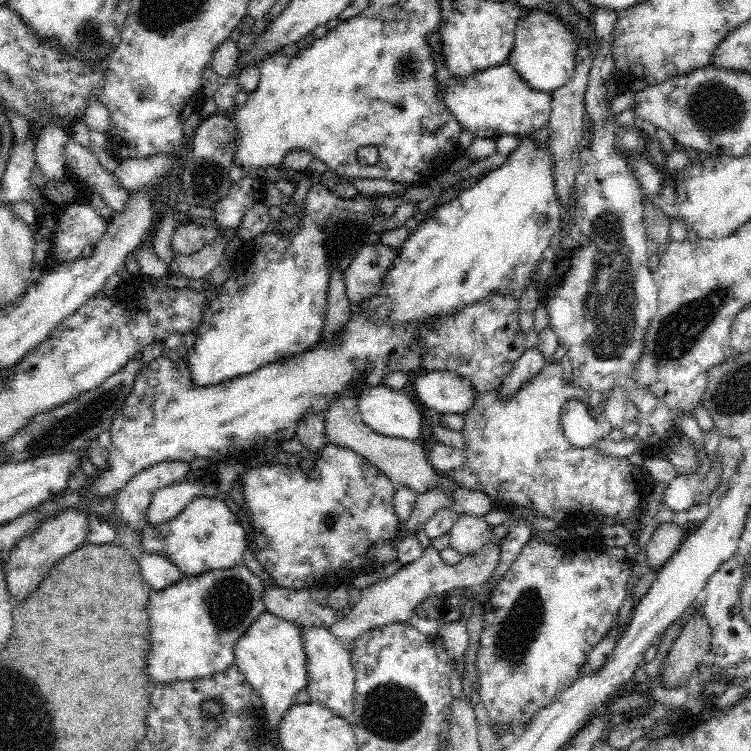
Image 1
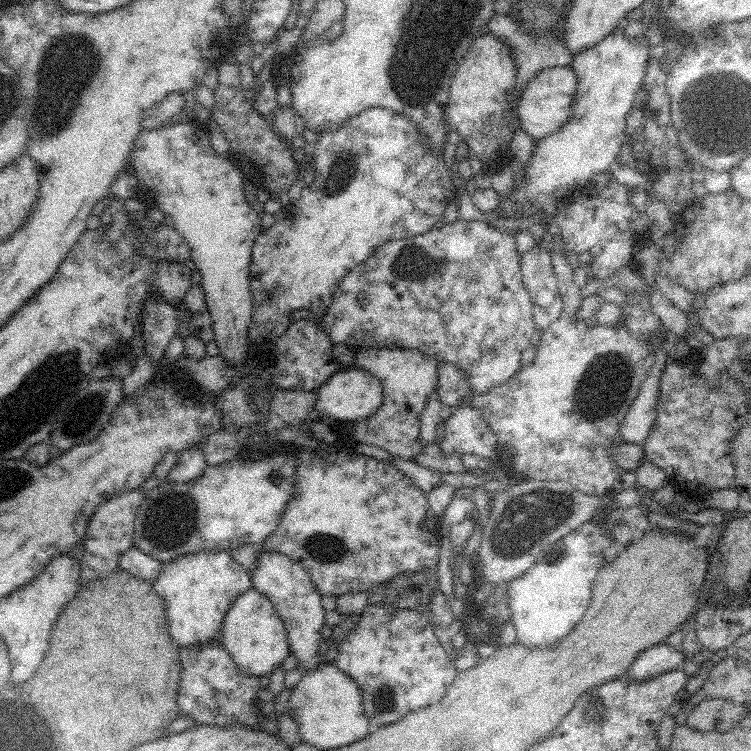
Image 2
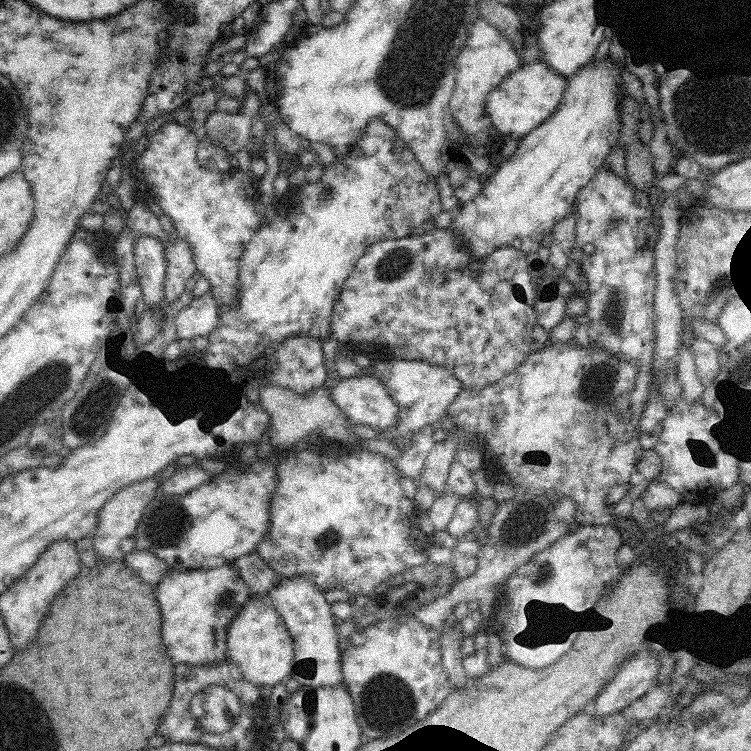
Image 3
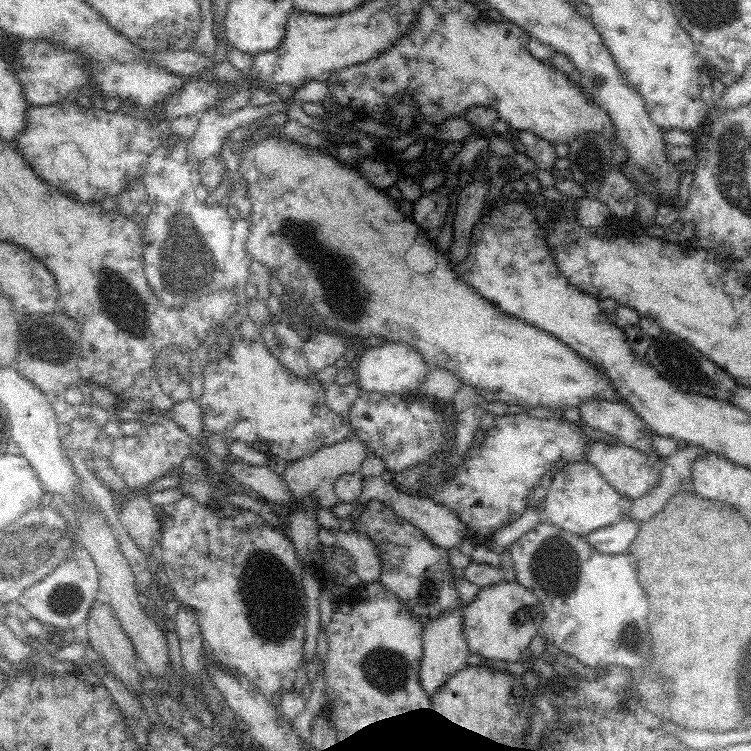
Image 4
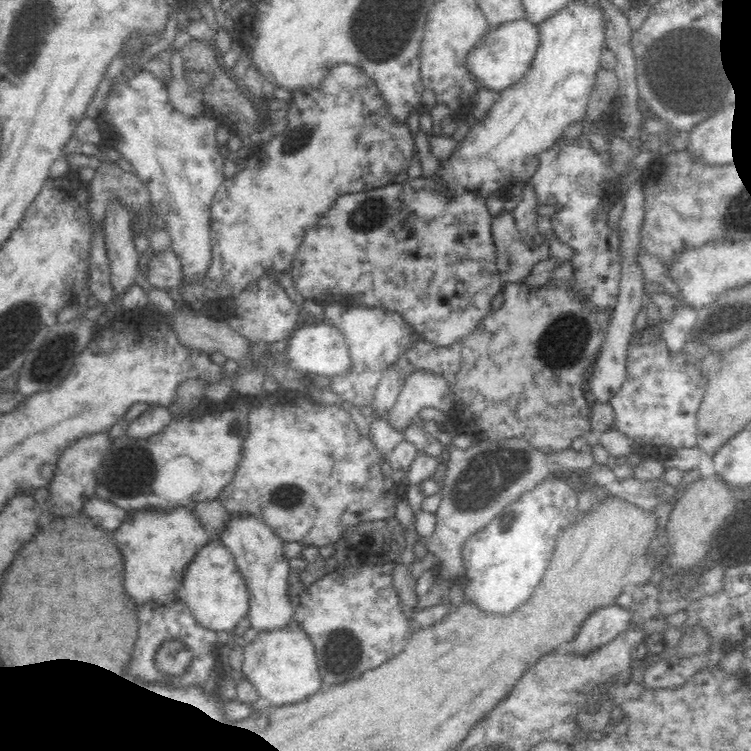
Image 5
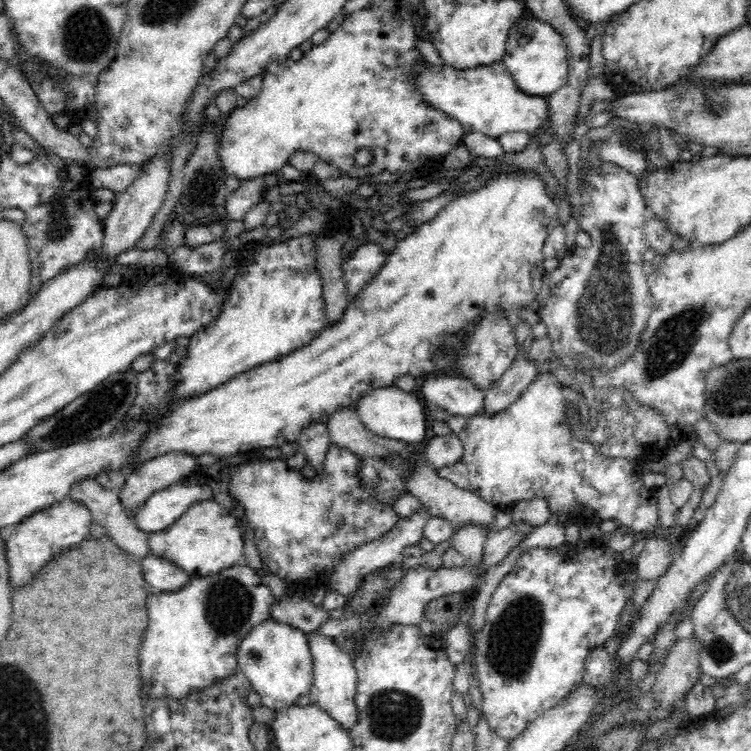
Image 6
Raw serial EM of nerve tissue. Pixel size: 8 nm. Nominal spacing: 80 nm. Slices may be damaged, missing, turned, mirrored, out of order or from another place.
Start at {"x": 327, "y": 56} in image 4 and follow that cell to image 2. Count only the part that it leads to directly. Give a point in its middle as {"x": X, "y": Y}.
{"x": 546, "y": 107}

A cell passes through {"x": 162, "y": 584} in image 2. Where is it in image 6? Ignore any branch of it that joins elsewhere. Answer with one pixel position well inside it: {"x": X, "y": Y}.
{"x": 192, "y": 643}

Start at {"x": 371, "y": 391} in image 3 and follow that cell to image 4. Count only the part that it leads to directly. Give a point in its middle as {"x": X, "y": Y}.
{"x": 397, "y": 368}

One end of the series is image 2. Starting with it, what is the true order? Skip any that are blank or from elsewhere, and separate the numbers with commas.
2, 5, 3, 1, 6, 4

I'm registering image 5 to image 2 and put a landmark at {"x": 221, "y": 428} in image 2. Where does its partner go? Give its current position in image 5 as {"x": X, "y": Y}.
{"x": 183, "y": 377}

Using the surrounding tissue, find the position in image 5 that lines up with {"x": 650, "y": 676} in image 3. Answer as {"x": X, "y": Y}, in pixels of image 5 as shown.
{"x": 608, "y": 633}

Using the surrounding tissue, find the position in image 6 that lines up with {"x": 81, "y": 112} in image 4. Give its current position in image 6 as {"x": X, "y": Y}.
{"x": 709, "y": 163}

